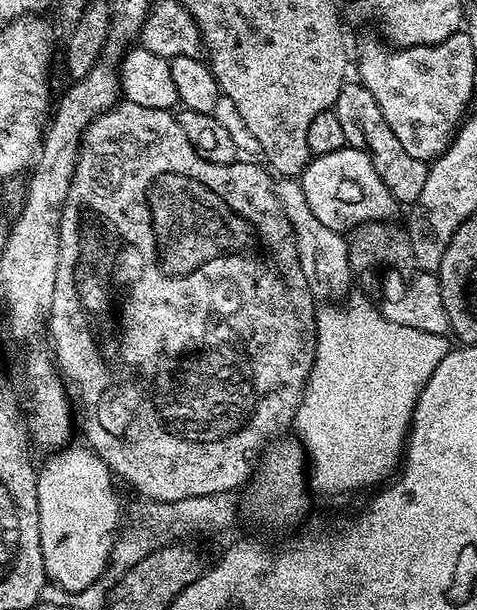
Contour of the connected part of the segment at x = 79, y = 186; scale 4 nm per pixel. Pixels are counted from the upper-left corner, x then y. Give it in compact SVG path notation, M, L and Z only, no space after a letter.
M127 100L117 102L104 114L97 116L84 129L84 135L80 141L80 154L76 157L76 167L70 180L70 190L66 192L66 200L62 204L62 220L58 228L58 270L54 272L54 300L46 315L46 334L48 330L49 336L52 337L50 354L60 377L64 379L68 397L74 400L78 407L78 426L79 429L80 426L84 429L85 439L83 438L83 441L108 465L108 469L119 481L121 478L122 481L129 482L141 494L139 496L141 499L150 502L177 502L178 500L190 500L190 496L210 496L214 492L226 492L227 490L239 491L239 486L244 481L247 483L253 477L254 463L258 458L255 450L257 452L263 451L269 443L279 439L276 437L287 426L289 429L293 425L296 409L302 400L308 377L312 371L316 355L316 311L318 306L313 299L312 290L306 284L306 276L302 276L296 237L292 231L290 220L286 220L286 212L276 195L273 175L263 165L260 165L261 167L255 166L252 162L255 161L237 160L226 164L210 163L209 160L204 160L198 156L198 152L194 150L185 133L182 132L182 128L179 127L177 115L172 110L142 108L142 104L134 104Z

